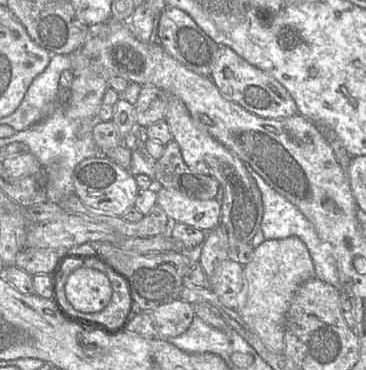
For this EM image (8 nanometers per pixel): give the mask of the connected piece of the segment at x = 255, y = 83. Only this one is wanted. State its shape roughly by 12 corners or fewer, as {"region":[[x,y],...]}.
{"region":[[219,46],[209,77],[262,118],[298,114],[275,78]]}

